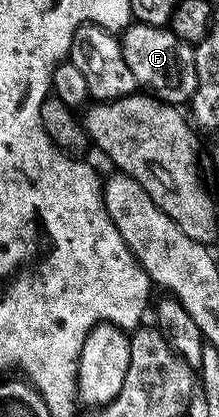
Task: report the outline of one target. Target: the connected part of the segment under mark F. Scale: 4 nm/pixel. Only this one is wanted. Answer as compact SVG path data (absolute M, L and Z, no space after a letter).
M136 21L129 24L120 41L123 61L127 61L131 73L135 73L135 81L146 92L174 105L185 105L192 100L197 91L194 44L183 42L172 29L143 25Z

